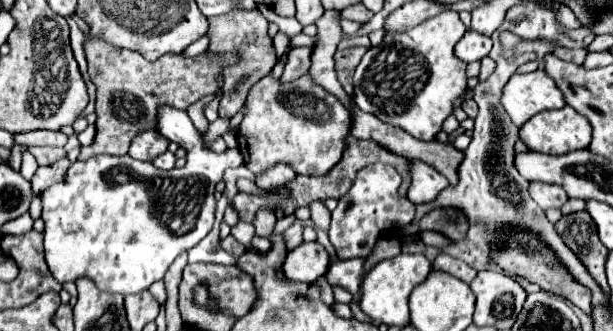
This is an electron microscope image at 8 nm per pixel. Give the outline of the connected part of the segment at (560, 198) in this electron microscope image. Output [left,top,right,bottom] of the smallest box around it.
[529,182,567,208]

